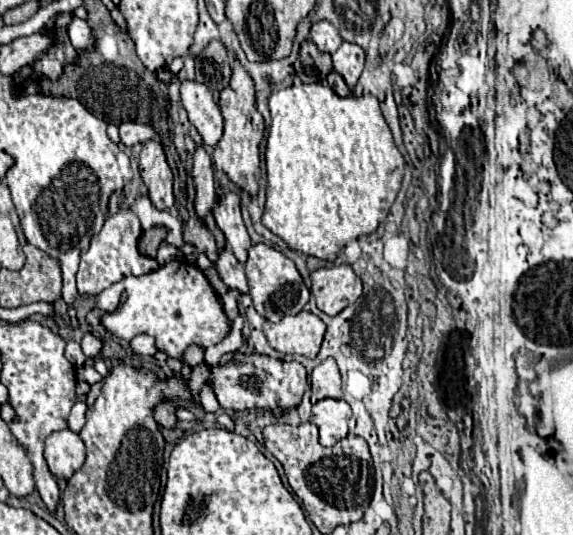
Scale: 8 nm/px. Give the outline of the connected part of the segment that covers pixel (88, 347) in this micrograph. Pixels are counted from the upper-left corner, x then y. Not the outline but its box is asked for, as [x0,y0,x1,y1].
[82,333,102,357]

